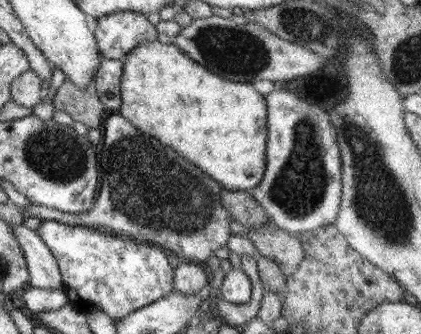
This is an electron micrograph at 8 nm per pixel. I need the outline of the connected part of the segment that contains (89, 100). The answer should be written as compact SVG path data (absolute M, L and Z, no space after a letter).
M66 76L64 83L58 88L57 93L54 96L53 104L56 110L62 110L67 114L70 114L74 118L74 120L77 120L77 122L83 122L83 124L85 124L85 126L88 126L88 128L99 128L99 126L101 126L101 122L103 122L103 114L105 114L105 110L107 108L99 100L98 92L96 91L95 85L93 83L93 78L94 76L92 76L92 82L90 82L90 86L88 86L87 88L84 88L84 90L81 90L80 88L77 88L68 79L68 76Z

